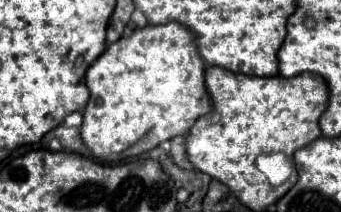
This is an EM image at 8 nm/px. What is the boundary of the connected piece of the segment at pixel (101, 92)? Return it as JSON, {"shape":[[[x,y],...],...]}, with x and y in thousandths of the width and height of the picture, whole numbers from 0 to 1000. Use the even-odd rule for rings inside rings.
{"shape":[[[528,108],[399,127],[387,165],[352,175],[340,203],[317,212],[252,344],[264,476],[246,514],[246,580],[235,599],[240,665],[282,750],[346,769],[452,703],[475,665],[545,637],[581,552],[628,524],[598,401],[598,335],[604,297],[581,250],[575,165],[551,127]]]}

